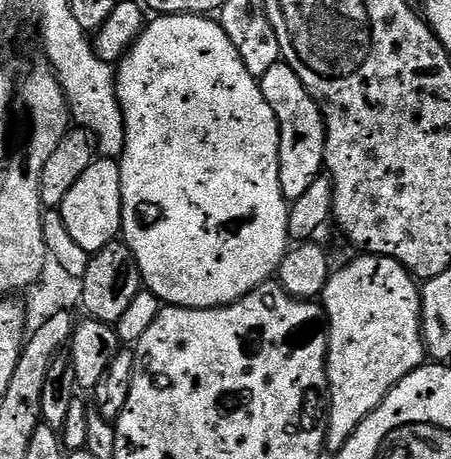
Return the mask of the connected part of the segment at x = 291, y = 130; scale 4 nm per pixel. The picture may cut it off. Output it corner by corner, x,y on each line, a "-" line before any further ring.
278,60
260,78
264,91
264,99
268,99
268,107
278,120
280,131
280,191
285,195
287,202
294,202
312,187
324,169
326,160
326,120
322,118
320,107
312,95
300,83
300,75
292,71
292,67
283,60

